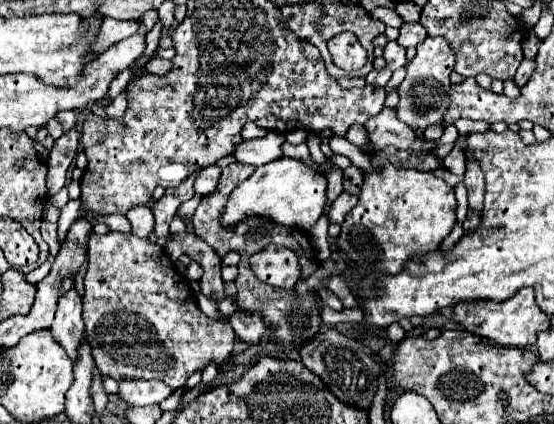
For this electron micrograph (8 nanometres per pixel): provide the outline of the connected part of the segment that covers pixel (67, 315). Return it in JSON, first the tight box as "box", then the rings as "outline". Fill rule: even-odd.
{"box":[49,289,85,363],"outline":[[[71,289],[59,299],[59,307],[49,327],[53,339],[65,349],[69,359],[77,363],[77,349],[85,341],[85,327],[81,319],[81,297]]]}

